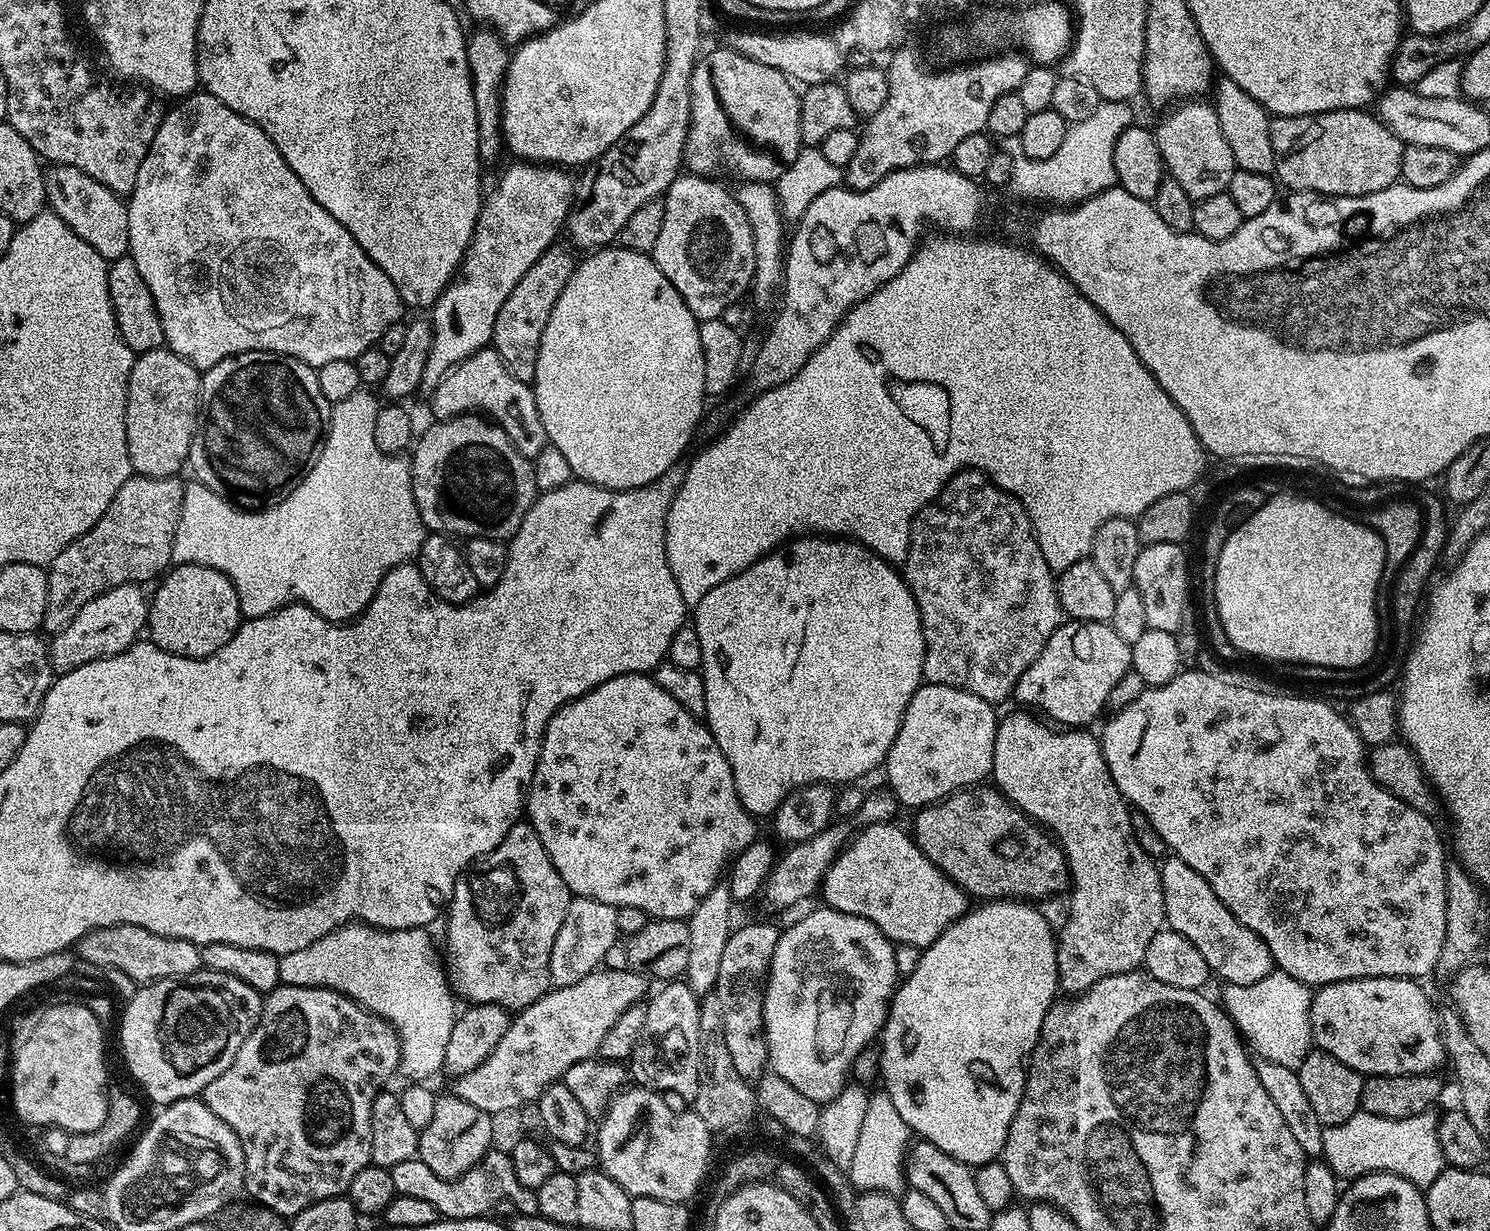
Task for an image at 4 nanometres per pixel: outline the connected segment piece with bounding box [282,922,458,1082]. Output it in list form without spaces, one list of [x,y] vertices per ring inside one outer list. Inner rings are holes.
[[[363,922],[344,924],[318,942],[306,946],[306,950],[294,950],[292,956],[283,957],[282,976],[294,986],[329,988],[340,992],[361,1004],[372,1015],[390,1021],[400,1039],[399,1075],[409,1076],[407,1079],[412,1082],[428,1082],[431,1076],[441,1075],[446,1045],[450,1043],[450,1034],[458,1015],[457,997],[450,989],[443,969],[438,968],[436,948],[428,934],[423,928],[388,930]]]

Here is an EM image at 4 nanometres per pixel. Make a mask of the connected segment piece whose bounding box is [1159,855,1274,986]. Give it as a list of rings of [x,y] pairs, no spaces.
[[[1169,855],[1167,859],[1165,864],[1159,865],[1167,927],[1187,938],[1197,948],[1198,954],[1206,958],[1209,973],[1216,975],[1217,972],[1224,984],[1250,986],[1262,982],[1262,978],[1274,970],[1266,942],[1262,942],[1254,930],[1242,926],[1242,922],[1222,906],[1222,898],[1210,890],[1210,882],[1206,882],[1198,870],[1190,870],[1190,866],[1176,856]]]

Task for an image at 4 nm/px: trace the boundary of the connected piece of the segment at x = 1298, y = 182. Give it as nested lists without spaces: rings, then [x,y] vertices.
[[[1343,108],[1309,116],[1272,116],[1270,146],[1274,146],[1275,175],[1279,183],[1293,192],[1317,192],[1320,196],[1365,196],[1386,190],[1400,180],[1402,154],[1406,147],[1379,116],[1363,108]]]

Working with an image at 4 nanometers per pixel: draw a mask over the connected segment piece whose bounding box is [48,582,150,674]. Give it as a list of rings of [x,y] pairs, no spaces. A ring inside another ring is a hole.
[[[139,583],[123,584],[117,588],[106,590],[98,598],[90,598],[86,606],[74,614],[66,627],[55,633],[48,644],[48,659],[57,673],[63,674],[78,666],[86,666],[86,662],[101,660],[103,656],[116,656],[125,652],[131,644],[141,639],[148,623],[149,597]]]

